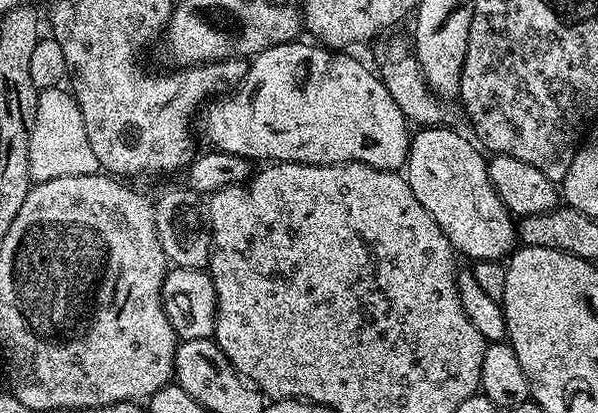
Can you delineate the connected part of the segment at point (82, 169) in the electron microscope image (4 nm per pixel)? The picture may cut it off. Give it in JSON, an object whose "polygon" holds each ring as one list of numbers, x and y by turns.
{"polygon":[[48,87,40,92,28,145,28,159,30,180,36,183,55,180,57,177,93,175,100,170,98,158,92,152,91,143,87,139,82,111,72,92,66,88]]}

